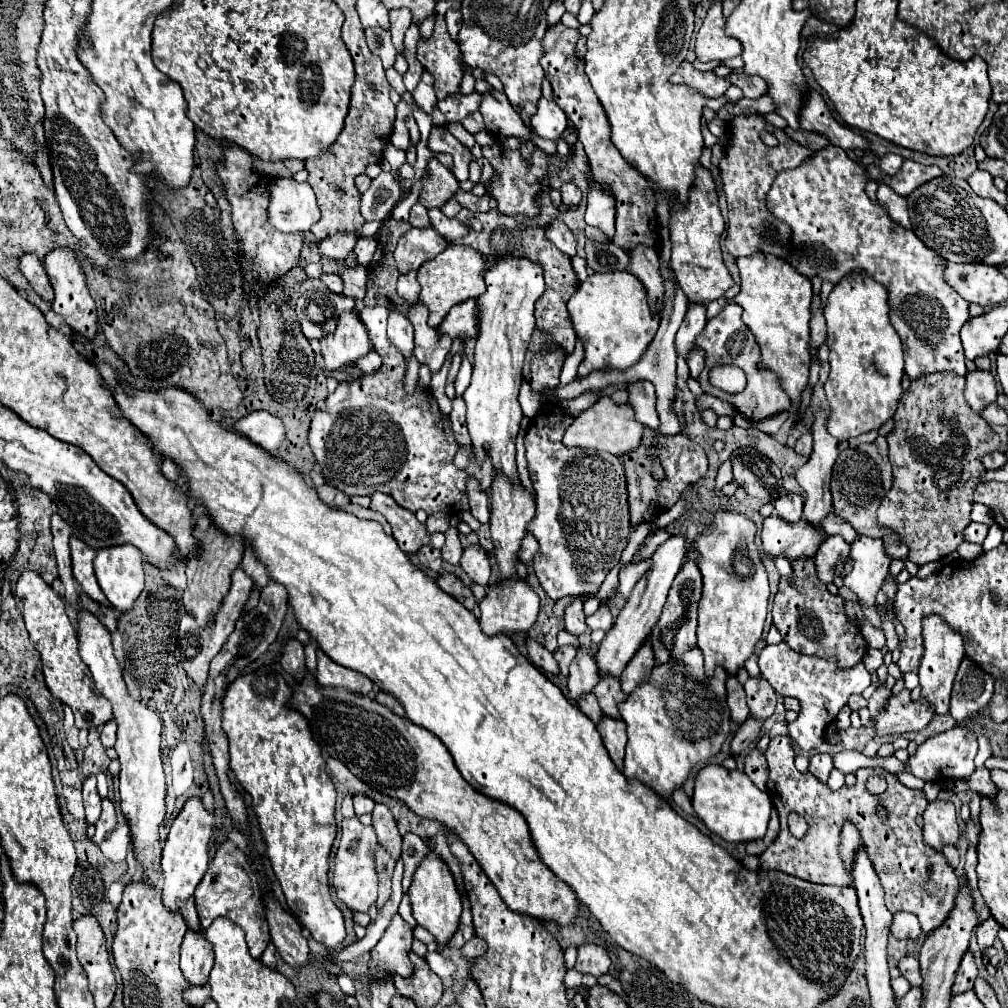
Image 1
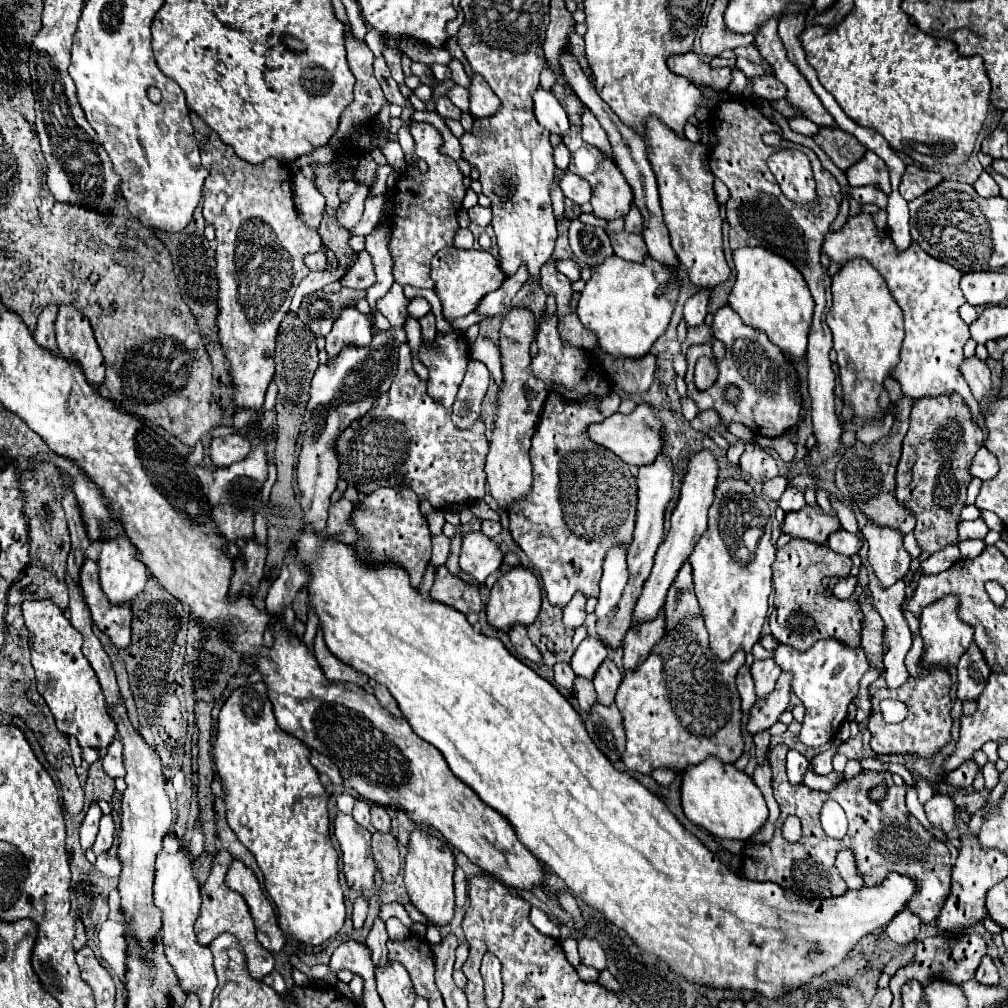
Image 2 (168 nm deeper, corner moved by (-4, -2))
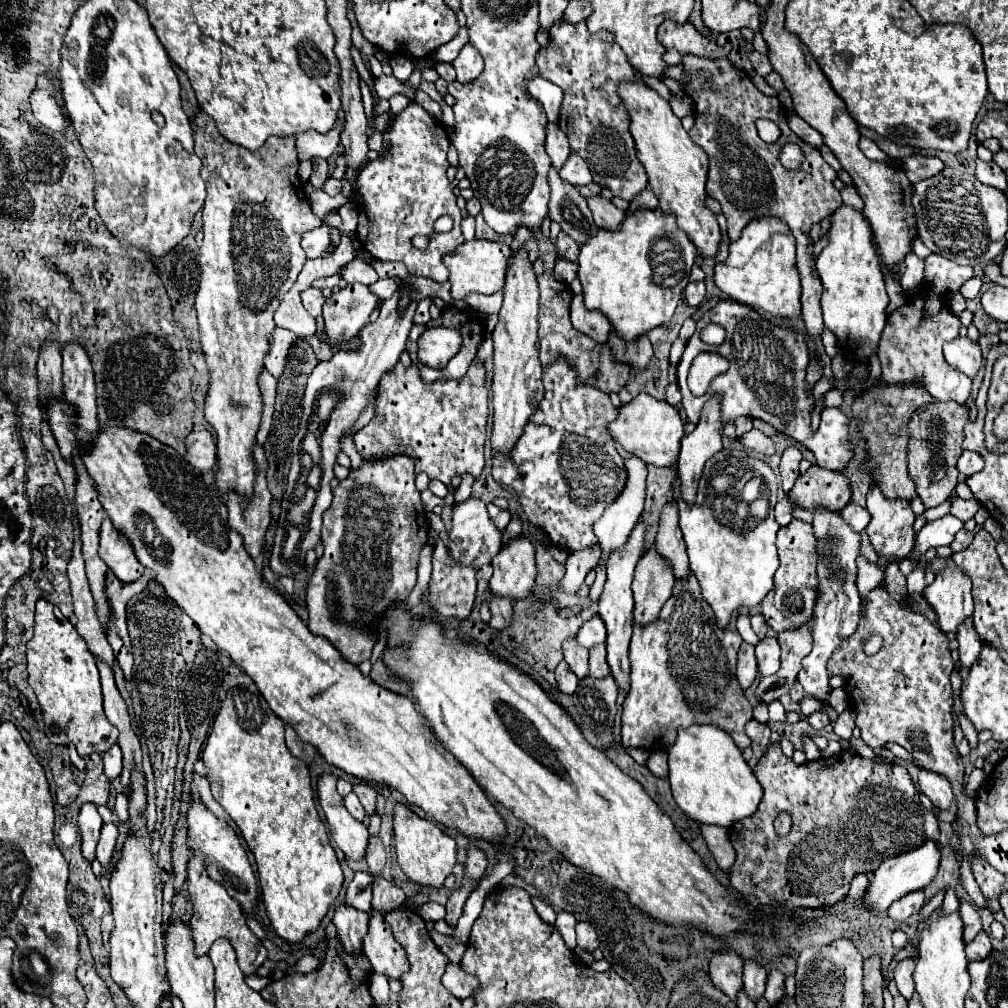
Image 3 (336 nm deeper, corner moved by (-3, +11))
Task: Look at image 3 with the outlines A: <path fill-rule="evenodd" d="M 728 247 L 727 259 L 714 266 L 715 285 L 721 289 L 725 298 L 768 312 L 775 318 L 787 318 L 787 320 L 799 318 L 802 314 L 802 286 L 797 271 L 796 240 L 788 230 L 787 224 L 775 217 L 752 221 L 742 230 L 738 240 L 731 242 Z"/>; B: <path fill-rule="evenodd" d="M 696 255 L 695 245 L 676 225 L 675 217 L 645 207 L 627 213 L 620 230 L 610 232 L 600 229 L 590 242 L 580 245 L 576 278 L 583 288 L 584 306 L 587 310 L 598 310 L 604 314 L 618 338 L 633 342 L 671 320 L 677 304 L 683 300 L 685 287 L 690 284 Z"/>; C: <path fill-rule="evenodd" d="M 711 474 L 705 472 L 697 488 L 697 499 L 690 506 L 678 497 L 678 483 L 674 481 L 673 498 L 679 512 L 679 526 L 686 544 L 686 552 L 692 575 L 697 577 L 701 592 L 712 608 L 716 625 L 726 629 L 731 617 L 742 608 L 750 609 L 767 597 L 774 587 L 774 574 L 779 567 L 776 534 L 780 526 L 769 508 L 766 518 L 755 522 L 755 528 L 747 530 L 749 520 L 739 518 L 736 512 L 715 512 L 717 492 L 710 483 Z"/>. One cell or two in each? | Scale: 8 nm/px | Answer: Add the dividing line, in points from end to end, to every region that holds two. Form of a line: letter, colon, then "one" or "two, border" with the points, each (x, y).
A: one
B: one
C: one

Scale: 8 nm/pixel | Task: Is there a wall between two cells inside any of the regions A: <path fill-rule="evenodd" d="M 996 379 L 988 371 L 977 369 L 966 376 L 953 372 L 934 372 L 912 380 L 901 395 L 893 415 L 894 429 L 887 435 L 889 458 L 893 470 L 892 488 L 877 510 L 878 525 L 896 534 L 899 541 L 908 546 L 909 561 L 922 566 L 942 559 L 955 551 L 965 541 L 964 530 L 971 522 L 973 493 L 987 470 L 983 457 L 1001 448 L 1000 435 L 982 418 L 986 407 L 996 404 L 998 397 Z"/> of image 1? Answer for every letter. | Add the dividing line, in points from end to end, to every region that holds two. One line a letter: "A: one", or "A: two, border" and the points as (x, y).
A: two, border (965, 376), (963, 399), (973, 412), (980, 415)

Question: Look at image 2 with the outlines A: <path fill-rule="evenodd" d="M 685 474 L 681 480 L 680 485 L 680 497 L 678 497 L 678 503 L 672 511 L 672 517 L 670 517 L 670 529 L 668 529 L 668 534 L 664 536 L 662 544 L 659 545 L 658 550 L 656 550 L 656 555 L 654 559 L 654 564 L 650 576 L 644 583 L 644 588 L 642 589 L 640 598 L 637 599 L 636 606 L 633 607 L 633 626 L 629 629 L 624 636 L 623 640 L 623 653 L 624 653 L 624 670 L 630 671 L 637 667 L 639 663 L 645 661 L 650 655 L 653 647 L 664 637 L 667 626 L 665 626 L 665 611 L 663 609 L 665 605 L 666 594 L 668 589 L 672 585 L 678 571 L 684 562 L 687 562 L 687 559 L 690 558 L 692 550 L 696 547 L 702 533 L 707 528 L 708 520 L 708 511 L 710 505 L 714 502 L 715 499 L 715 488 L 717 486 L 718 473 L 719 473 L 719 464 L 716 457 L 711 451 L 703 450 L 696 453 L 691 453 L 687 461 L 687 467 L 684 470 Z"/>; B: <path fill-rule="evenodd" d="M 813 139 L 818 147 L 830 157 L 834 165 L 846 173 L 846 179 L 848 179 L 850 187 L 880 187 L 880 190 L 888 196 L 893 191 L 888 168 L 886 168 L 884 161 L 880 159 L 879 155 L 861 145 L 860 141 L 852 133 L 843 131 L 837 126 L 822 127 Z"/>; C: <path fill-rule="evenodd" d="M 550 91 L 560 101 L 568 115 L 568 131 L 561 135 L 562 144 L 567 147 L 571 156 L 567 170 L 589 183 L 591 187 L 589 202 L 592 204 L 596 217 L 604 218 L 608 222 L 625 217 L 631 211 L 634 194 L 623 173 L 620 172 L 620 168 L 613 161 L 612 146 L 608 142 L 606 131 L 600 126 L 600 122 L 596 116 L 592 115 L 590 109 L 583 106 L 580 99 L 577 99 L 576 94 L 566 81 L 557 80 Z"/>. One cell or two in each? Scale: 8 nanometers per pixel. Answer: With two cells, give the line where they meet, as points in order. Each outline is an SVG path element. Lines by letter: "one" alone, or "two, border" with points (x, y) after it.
A: two, border (662, 608), (649, 621), (640, 621), (634, 625)
B: two, border (867, 150), (857, 161), (845, 172)
C: two, border (585, 107), (580, 114), (580, 135), (587, 142), (612, 158)

